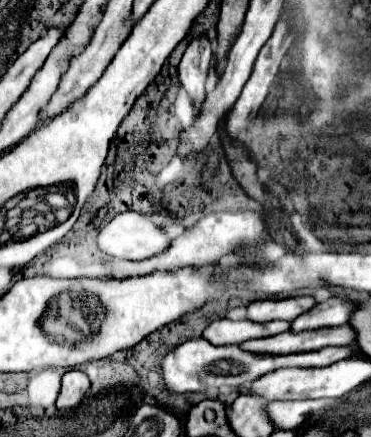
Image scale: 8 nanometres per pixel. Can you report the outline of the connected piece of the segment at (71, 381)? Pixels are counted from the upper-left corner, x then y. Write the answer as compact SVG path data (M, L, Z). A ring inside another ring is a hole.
M79 369L67 371L63 375L63 381L61 381L61 393L57 397L57 409L59 411L75 409L85 399L89 387L91 387L89 377L83 371L79 371Z

